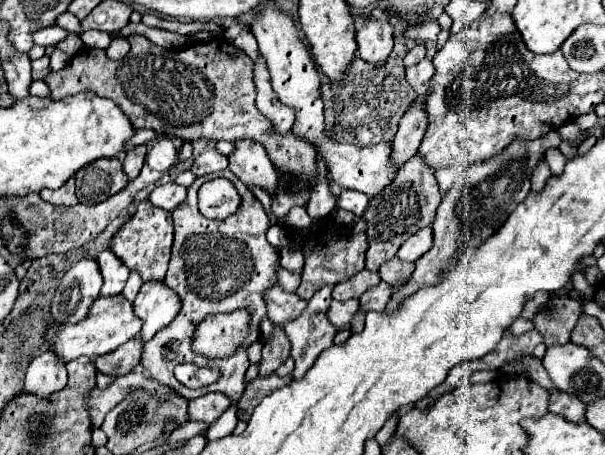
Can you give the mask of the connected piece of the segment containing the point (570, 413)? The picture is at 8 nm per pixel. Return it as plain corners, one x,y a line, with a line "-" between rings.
554,389
550,393
550,413
562,415
574,423
586,421
586,405
578,397
564,393
564,391
558,391
558,389

